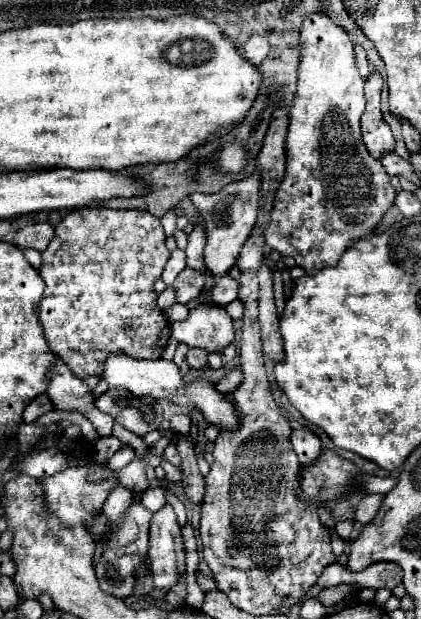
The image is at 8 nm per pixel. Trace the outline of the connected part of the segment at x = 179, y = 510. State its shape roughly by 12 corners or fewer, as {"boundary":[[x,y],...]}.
{"boundary":[[167,493],[167,503],[173,505],[179,525],[187,523],[187,511],[175,495]]}

